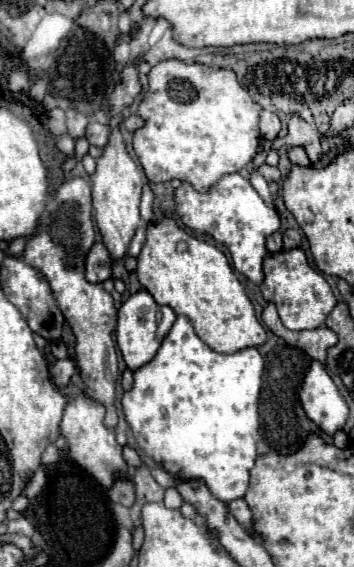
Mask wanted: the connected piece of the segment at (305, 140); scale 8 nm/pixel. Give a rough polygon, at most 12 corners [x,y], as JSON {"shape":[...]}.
{"shape":[[296,114],[288,120],[288,146],[304,146],[312,162],[320,160],[318,134]]}

